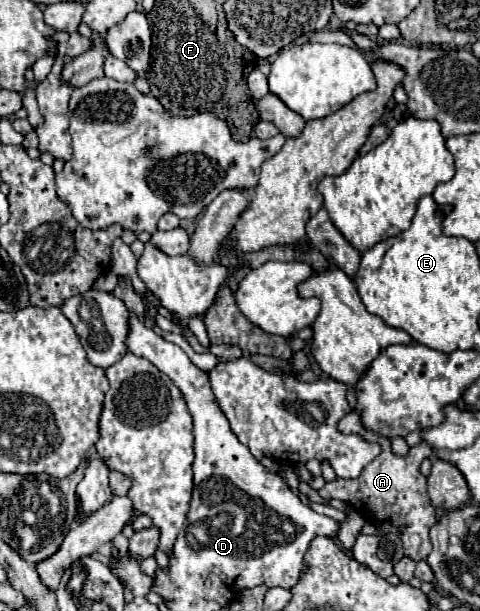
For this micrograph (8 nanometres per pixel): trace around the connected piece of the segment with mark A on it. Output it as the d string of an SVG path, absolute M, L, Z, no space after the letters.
M350 412L346 414L340 424L338 430L342 434L358 434L362 436L366 442L376 442L380 444L382 452L380 456L376 456L356 480L338 480L338 490L340 492L324 492L318 490L318 494L324 500L344 500L348 502L364 520L368 522L392 522L392 524L406 524L406 530L400 534L402 544L404 544L404 552L408 558L412 558L414 562L426 560L428 554L432 552L432 542L430 542L430 528L438 522L436 518L436 508L432 506L430 498L428 498L428 486L426 486L426 478L420 474L420 464L424 458L432 458L432 446L428 442L420 442L418 446L410 448L408 456L396 456L392 454L390 448L390 440L380 438L372 432L366 432L360 426L360 418L358 414Z

